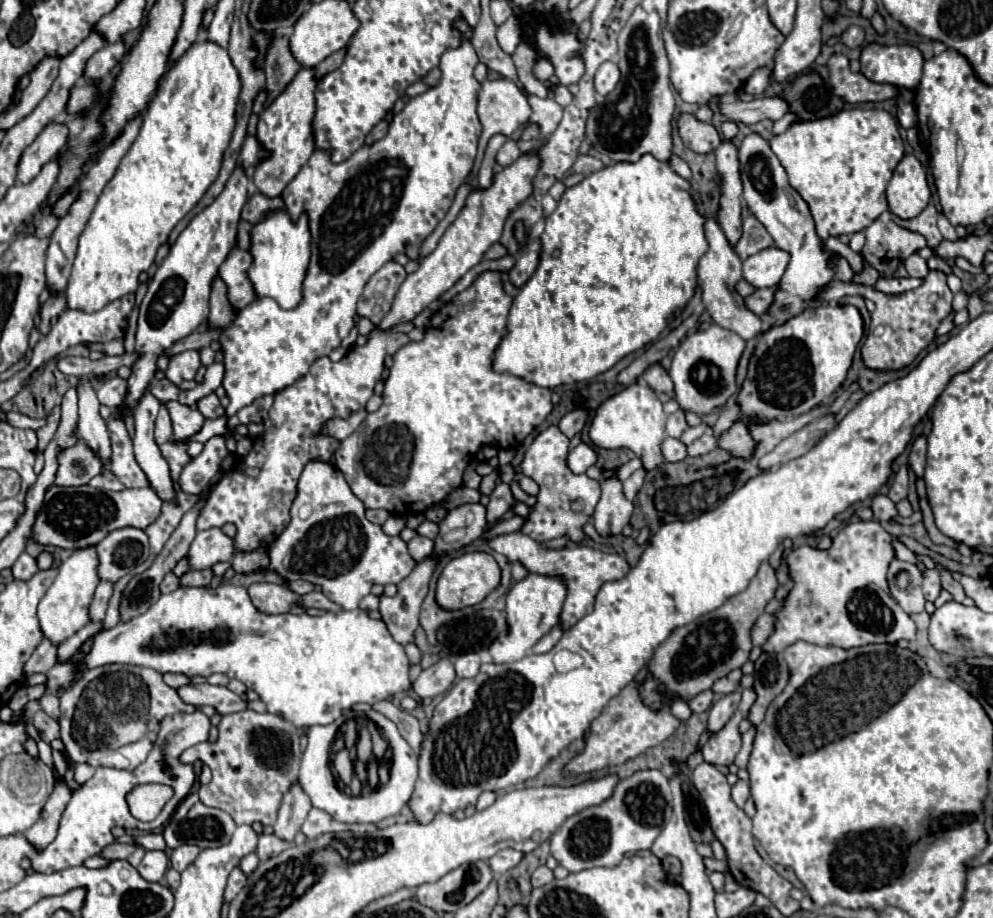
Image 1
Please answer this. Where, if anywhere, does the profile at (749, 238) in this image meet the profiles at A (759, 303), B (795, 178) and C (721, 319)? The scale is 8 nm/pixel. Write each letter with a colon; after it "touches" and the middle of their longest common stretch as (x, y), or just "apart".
A: apart
B: apart
C: touches (737, 255)

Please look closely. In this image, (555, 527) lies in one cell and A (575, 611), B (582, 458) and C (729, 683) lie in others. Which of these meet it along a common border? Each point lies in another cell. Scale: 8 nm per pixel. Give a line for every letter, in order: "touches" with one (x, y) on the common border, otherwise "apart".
A: touches (531, 537)
B: touches (569, 466)
C: apart

